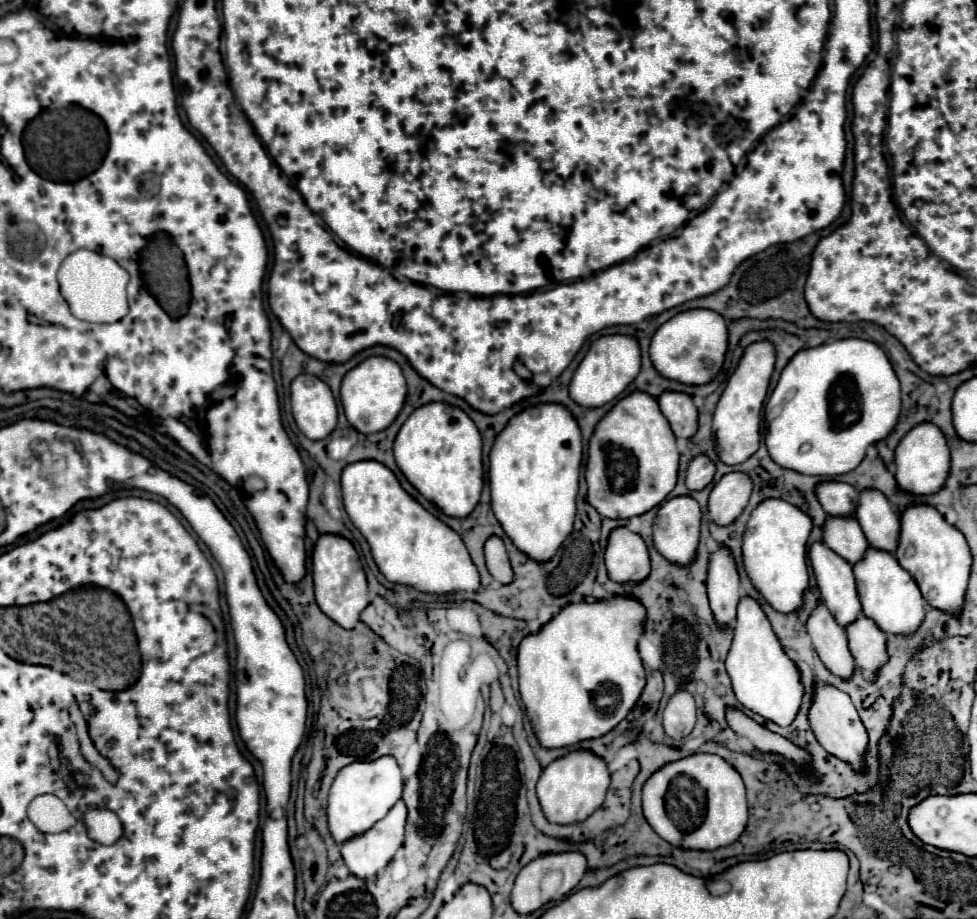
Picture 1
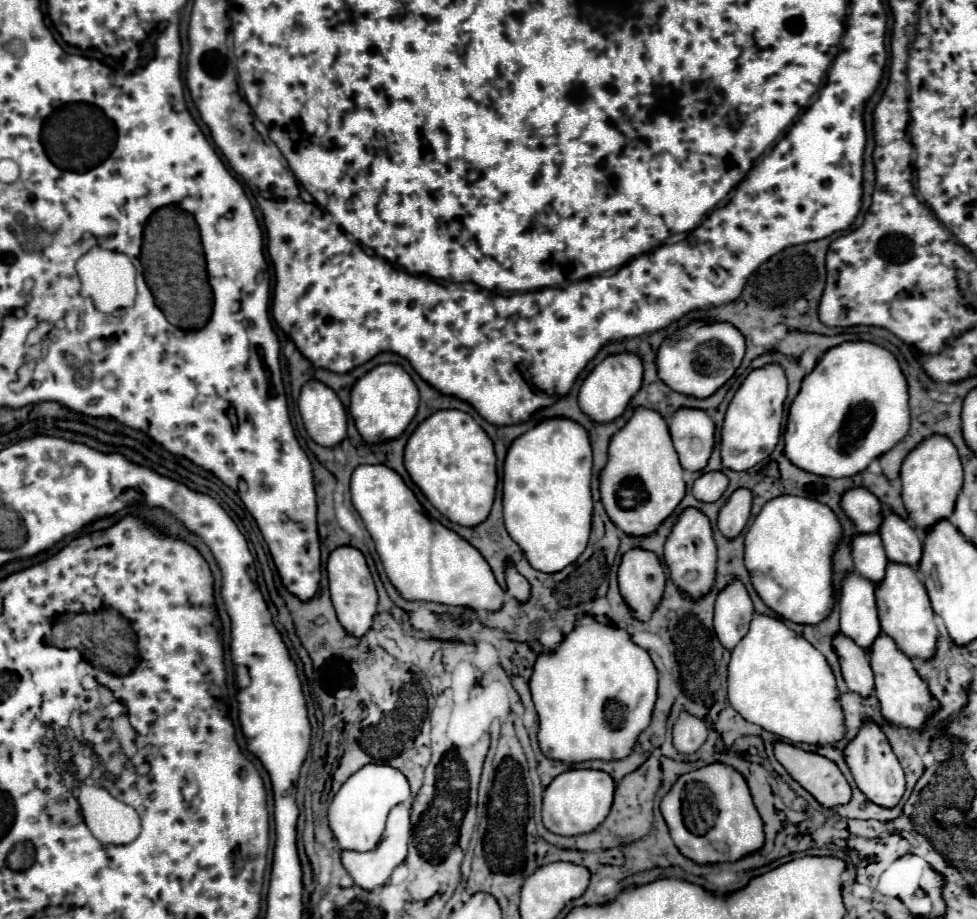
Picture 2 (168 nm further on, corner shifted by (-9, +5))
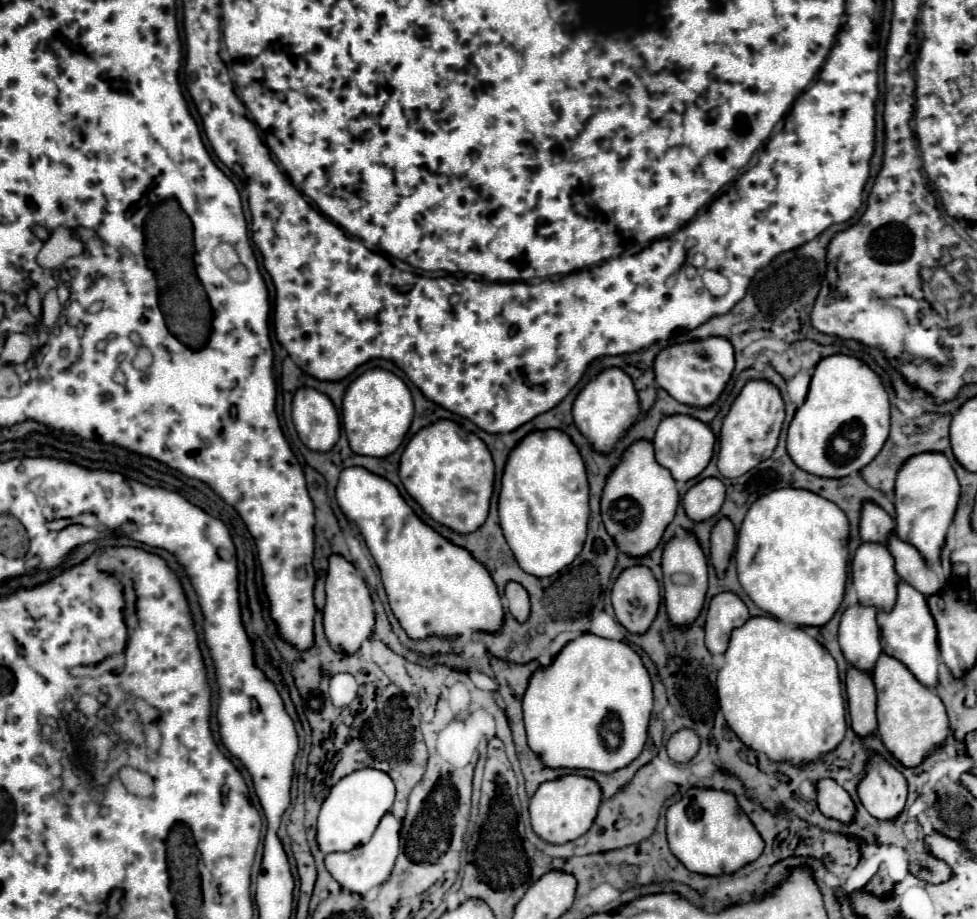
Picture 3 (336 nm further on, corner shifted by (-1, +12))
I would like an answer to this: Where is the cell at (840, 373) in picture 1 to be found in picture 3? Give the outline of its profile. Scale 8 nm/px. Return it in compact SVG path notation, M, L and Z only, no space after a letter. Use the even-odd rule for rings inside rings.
M832 355L816 365L810 391L788 429L792 461L818 477L840 479L858 473L882 449L890 431L890 403L880 377L862 361Z

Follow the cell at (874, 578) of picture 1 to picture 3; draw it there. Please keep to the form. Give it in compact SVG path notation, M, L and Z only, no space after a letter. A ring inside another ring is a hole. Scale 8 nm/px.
M900 583L898 587L898 601L890 613L878 611L878 625L880 625L880 641L886 655L904 663L910 673L928 689L938 685L938 639L936 639L936 623L928 609L928 601L920 595L912 585Z

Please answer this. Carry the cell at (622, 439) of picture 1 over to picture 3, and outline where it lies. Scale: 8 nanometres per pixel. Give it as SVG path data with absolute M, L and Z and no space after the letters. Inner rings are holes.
M650 441L634 443L606 481L602 495L602 519L618 549L632 557L646 557L662 539L678 507L676 481L656 463Z

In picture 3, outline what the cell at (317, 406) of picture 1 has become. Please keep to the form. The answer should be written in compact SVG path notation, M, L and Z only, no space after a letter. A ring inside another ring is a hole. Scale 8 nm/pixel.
M302 387L292 401L292 421L298 437L310 451L326 453L340 437L340 419L332 401L316 391Z

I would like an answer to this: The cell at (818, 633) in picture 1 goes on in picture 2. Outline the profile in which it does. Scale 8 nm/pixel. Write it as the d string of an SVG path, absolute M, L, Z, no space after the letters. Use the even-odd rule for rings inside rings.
M842 632L834 636L832 644L838 656L846 686L852 692L870 696L874 692L874 676L872 676L868 654L864 654L864 650L860 650L860 646L856 646L850 638L844 638Z

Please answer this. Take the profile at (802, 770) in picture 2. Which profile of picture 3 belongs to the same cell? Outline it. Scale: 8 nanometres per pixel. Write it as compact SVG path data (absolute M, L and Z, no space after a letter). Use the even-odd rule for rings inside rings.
M832 779L818 781L818 809L826 817L836 819L844 825L850 825L856 815L856 807L850 795Z

